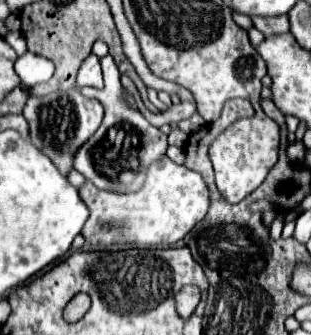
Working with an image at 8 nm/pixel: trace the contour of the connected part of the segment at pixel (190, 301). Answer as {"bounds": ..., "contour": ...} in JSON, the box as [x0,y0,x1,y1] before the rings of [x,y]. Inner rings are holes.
{"bounds":[176,285,201,319],"contour":[[[193,285],[184,286],[176,295],[176,309],[183,319],[188,319],[194,313],[201,299],[198,287]]]}

